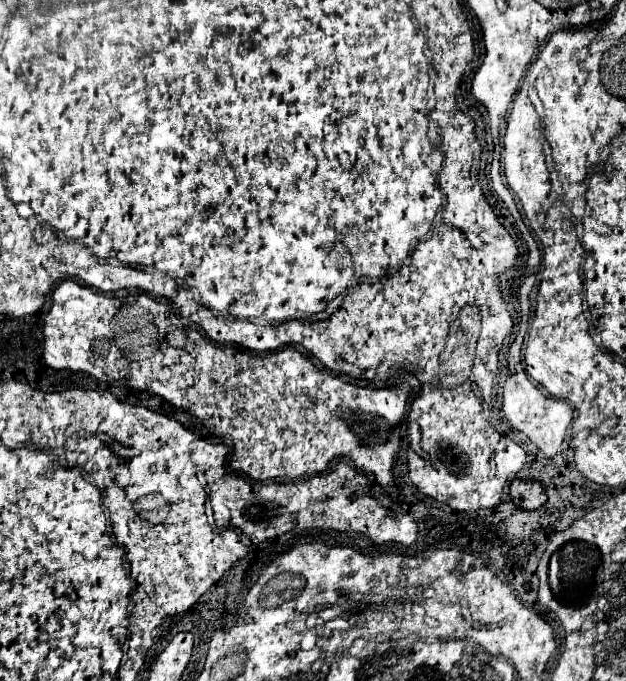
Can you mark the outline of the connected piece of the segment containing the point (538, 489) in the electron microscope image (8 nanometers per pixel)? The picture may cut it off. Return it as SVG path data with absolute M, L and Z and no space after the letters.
M515 479L511 483L511 499L517 507L521 507L525 511L533 511L533 509L539 509L541 505L545 505L547 495L539 481Z

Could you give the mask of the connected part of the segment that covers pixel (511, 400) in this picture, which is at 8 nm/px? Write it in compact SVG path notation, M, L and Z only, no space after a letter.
M517 365L503 383L503 413L517 431L523 431L547 457L559 453L565 441L567 427L573 419L573 409L559 399L551 399L541 393L541 389L527 377L523 365Z

